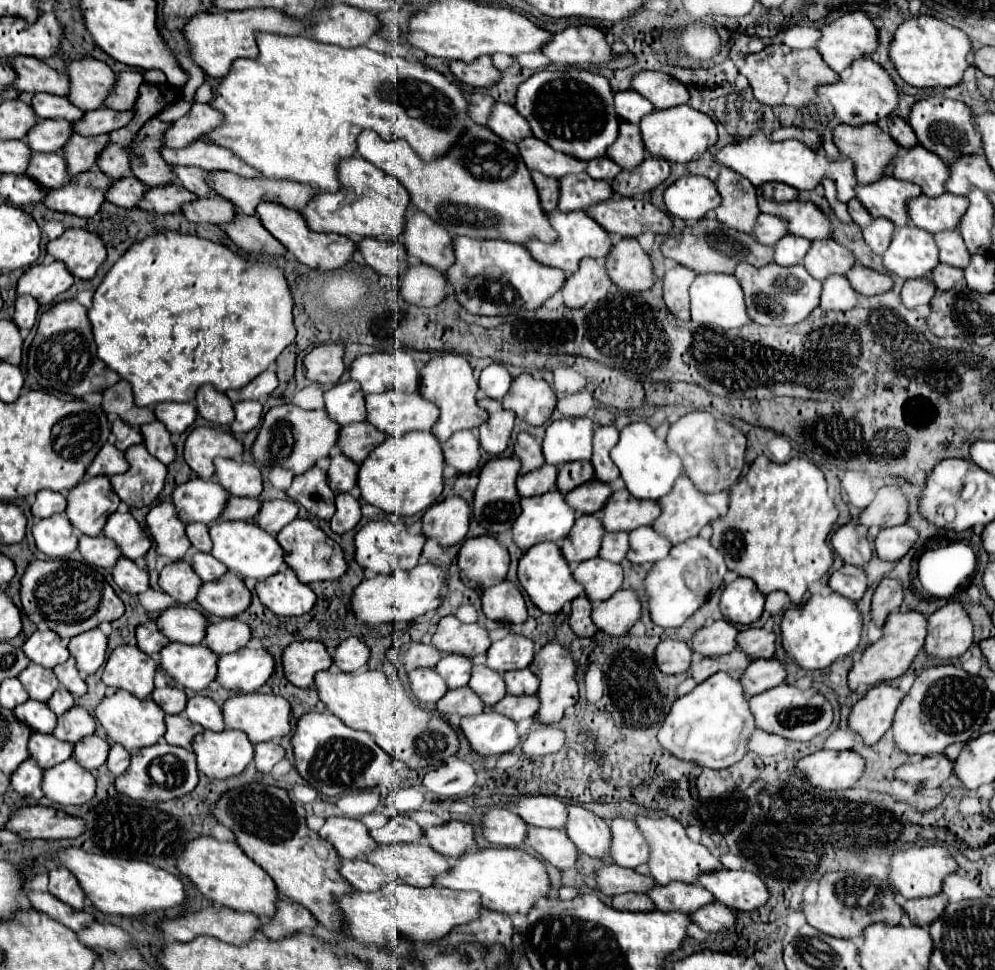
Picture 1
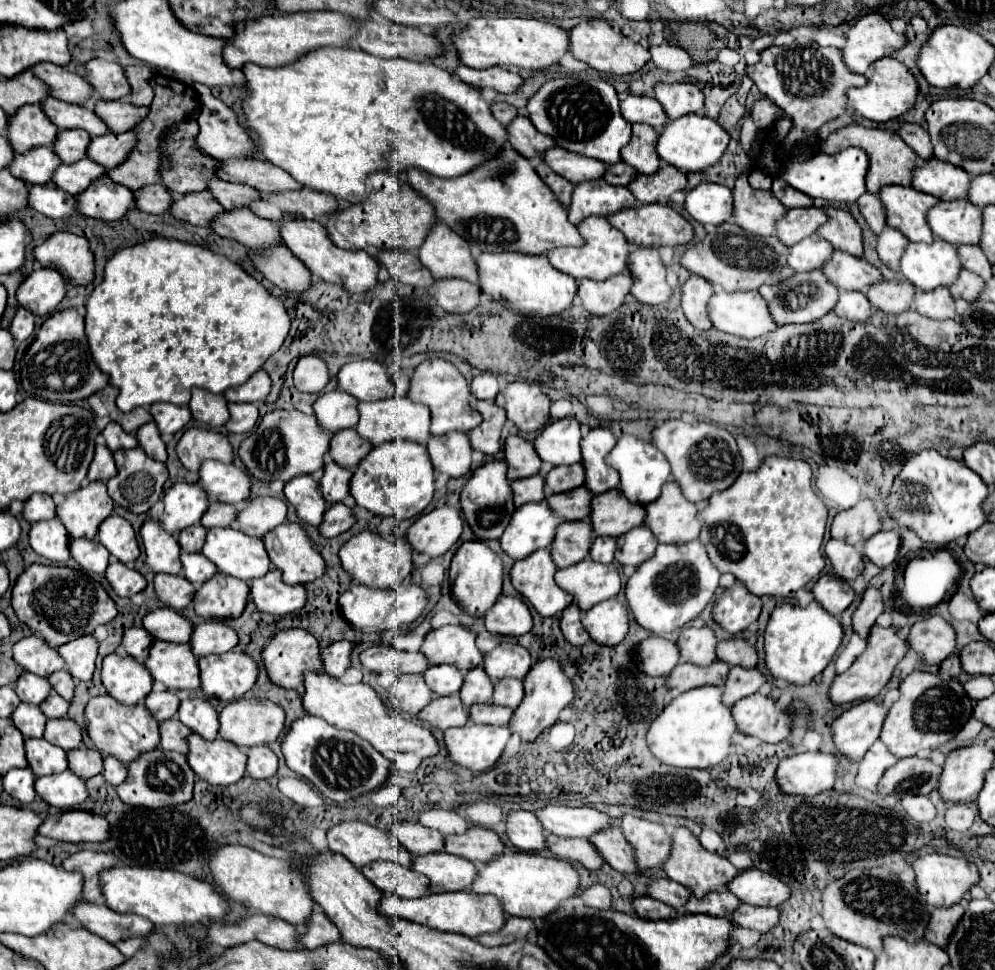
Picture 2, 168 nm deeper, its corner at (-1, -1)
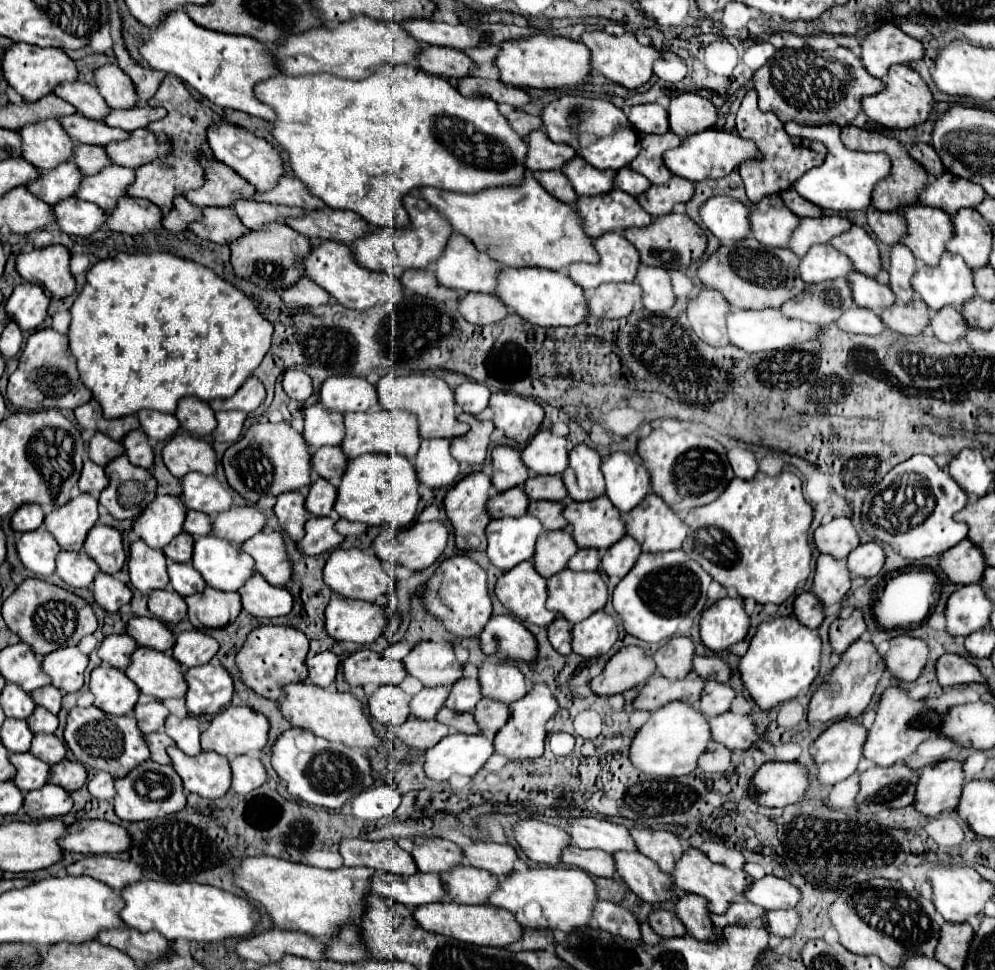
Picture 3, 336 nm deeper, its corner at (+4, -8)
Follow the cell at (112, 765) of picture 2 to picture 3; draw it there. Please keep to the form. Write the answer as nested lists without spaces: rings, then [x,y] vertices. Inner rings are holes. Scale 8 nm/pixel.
[[[97,771],[87,787],[89,787],[89,793],[97,799],[113,799],[115,795],[115,779],[107,771]]]

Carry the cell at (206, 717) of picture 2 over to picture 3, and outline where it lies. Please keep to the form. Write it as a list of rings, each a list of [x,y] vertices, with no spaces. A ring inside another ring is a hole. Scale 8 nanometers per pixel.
[[[169,715],[165,721],[165,733],[187,755],[199,755],[201,753],[201,723],[193,715],[187,715],[187,717]]]

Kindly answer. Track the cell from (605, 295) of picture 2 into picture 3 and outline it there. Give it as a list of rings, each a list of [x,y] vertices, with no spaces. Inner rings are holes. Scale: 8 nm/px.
[[[607,283],[589,295],[587,309],[599,319],[621,319],[633,311],[639,299],[641,287],[637,283]]]

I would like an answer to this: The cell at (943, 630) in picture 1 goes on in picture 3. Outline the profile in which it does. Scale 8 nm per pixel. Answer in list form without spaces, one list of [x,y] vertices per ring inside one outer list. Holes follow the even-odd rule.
[[[909,635],[893,637],[889,651],[885,653],[885,663],[893,677],[901,681],[915,681],[929,661],[929,645],[923,639]]]

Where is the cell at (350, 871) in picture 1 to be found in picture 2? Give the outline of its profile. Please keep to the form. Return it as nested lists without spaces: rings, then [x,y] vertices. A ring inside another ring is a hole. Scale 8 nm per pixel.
[[[370,862],[362,868],[362,874],[382,892],[402,898],[420,898],[428,894],[428,880],[412,868],[402,868],[394,862]]]

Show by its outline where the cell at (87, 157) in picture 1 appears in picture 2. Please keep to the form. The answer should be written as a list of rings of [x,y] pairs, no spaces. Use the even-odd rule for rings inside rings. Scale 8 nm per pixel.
[[[124,132],[124,134],[104,134],[104,136],[96,136],[92,138],[90,146],[88,146],[88,158],[96,160],[98,164],[106,166],[106,168],[116,168],[118,164],[122,164],[128,156],[130,150],[136,146],[136,132]]]

